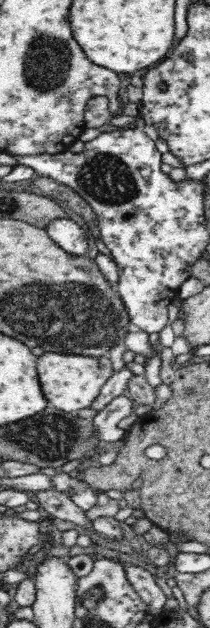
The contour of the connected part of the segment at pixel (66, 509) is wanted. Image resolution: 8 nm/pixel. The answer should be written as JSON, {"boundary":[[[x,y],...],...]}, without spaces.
{"boundary":[[[55,489],[35,491],[39,505],[59,520],[69,520],[77,526],[94,531],[92,522],[86,517],[85,511],[79,508],[66,494]]]}

